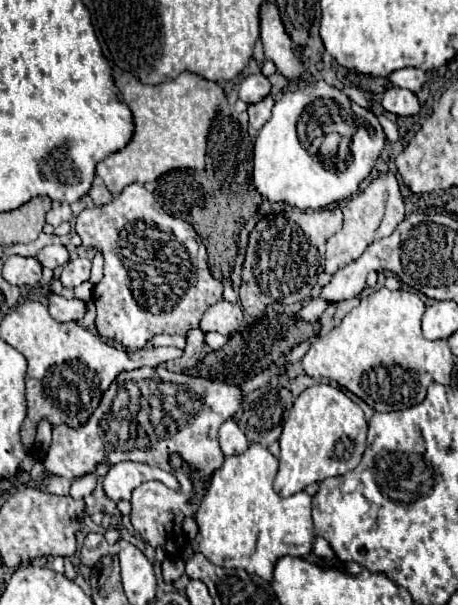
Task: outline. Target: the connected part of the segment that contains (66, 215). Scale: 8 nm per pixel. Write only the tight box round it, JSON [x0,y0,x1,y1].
[46,202,73,228]

